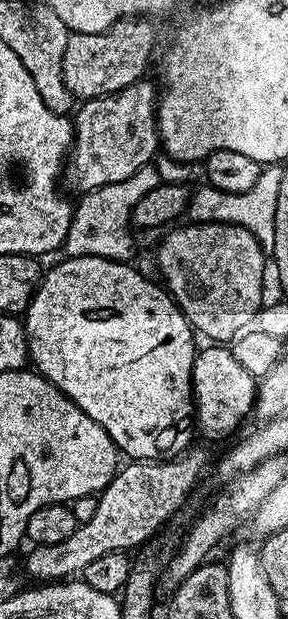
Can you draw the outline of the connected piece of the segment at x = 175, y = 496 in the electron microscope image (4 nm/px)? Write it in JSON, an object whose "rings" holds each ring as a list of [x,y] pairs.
{"rings":[[[196,449],[176,459],[126,462],[126,467],[124,464],[97,495],[91,521],[78,523],[75,533],[67,541],[59,541],[59,545],[34,546],[25,559],[26,569],[37,581],[65,581],[80,576],[103,553],[129,553],[132,547],[143,546],[188,501],[208,463],[208,453]]]}

